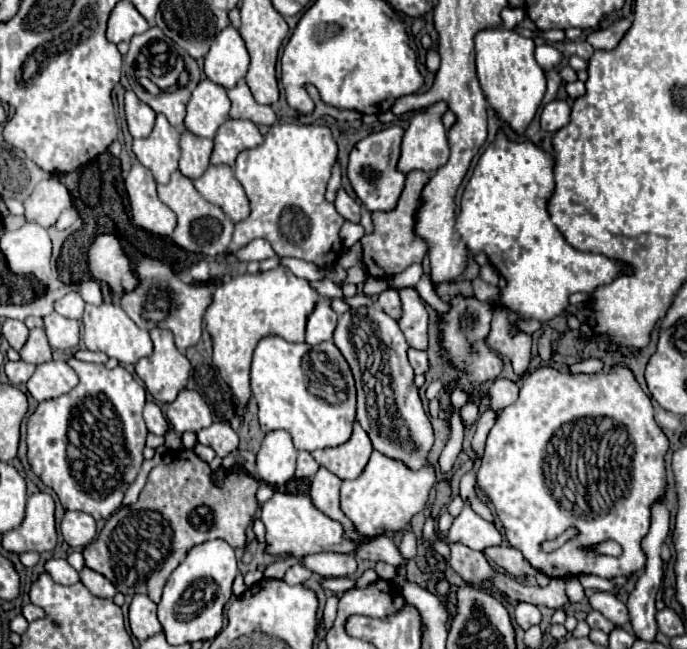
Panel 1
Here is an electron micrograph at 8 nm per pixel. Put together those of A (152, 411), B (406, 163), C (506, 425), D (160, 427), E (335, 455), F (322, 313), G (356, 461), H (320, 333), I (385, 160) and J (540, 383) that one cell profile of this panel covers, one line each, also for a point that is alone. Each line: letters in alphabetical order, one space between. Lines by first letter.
A D
B
C J
E G
F H
I

